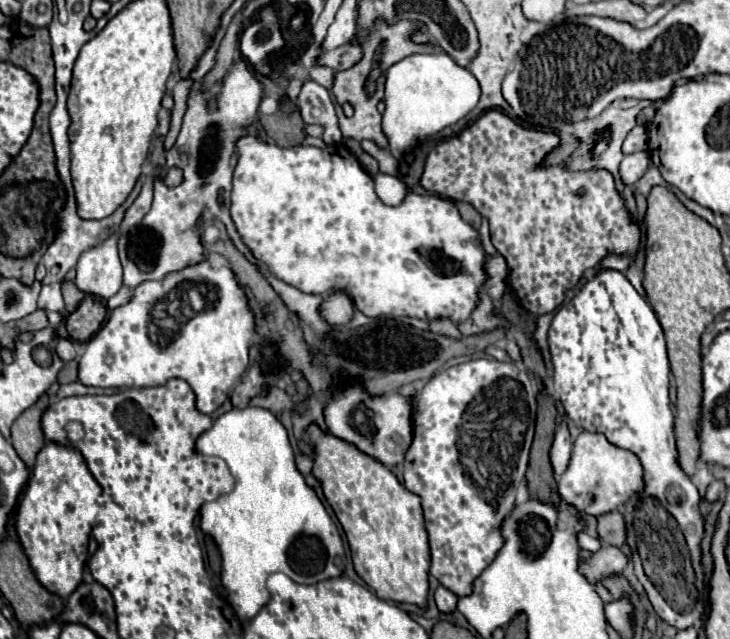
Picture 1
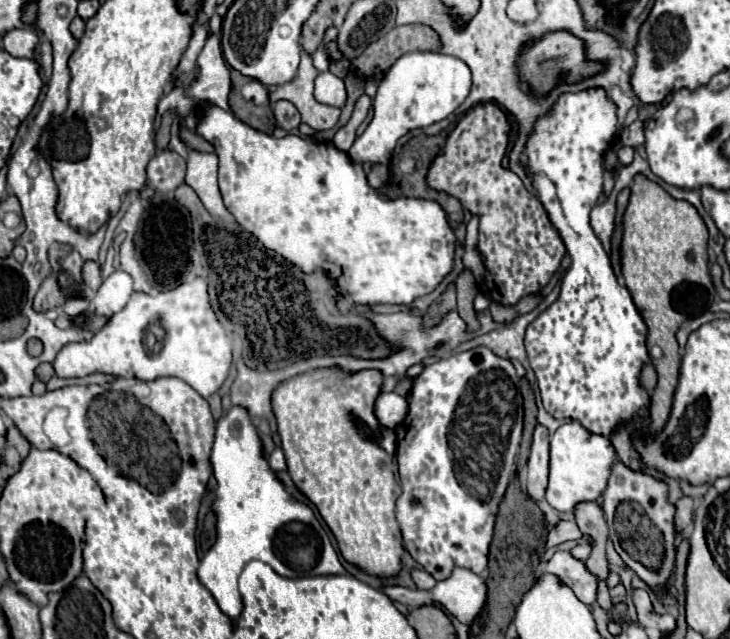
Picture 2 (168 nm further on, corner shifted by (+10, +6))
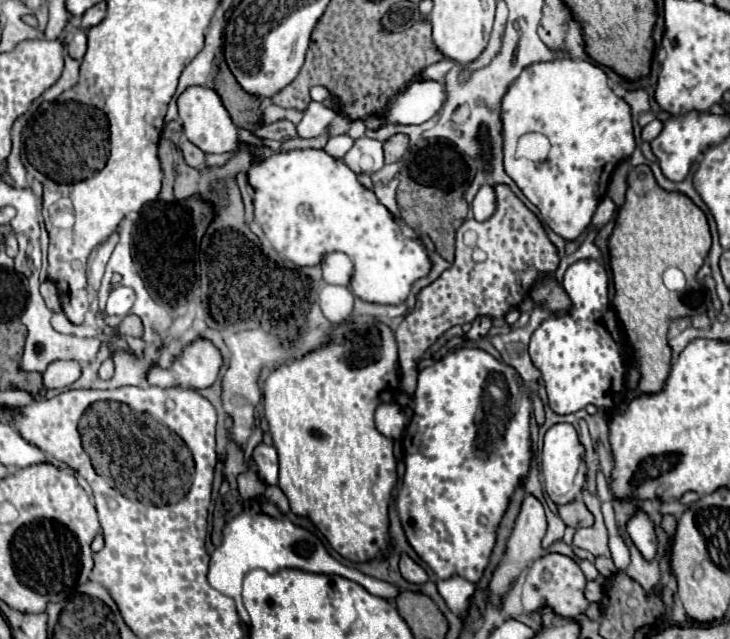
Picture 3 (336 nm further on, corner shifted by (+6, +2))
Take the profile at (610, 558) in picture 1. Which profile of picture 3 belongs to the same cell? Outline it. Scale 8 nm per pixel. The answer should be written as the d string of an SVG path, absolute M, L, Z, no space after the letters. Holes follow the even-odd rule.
M546 553L544 557L536 559L528 571L522 589L522 605L528 613L536 613L542 605L552 605L558 615L578 617L590 605L590 601L584 595L584 585L586 585L586 577L574 559L558 553Z

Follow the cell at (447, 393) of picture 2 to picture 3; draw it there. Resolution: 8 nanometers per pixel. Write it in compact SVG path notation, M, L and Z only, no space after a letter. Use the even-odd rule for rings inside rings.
M460 349L426 367L414 391L414 415L404 431L404 483L396 505L402 529L418 557L438 579L460 575L478 583L510 495L530 469L530 399L518 371L482 349Z

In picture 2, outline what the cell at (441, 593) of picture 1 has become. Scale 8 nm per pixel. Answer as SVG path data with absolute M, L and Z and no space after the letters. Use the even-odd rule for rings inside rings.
M412 569L410 575L412 575L412 579L414 579L414 583L416 583L418 589L430 591L436 585L436 579L428 571L424 571L424 569Z

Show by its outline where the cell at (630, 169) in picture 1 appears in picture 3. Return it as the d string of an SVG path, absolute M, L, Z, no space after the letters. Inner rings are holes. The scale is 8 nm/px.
M604 197L604 199L600 201L600 205L598 205L596 213L594 213L594 219L592 219L592 227L596 227L596 229L604 227L604 225L610 221L610 217L612 217L614 209L616 209L616 207L614 207L614 201L612 201L610 197Z

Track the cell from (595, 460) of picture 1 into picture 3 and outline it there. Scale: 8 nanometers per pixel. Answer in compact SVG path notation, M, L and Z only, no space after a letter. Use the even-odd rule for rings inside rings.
M558 423L558 425L548 429L548 433L544 437L540 461L542 461L546 493L556 505L566 505L566 503L574 501L578 495L582 495L582 489L586 485L588 467L584 463L584 447L582 447L582 443L578 439L578 433L572 425Z

